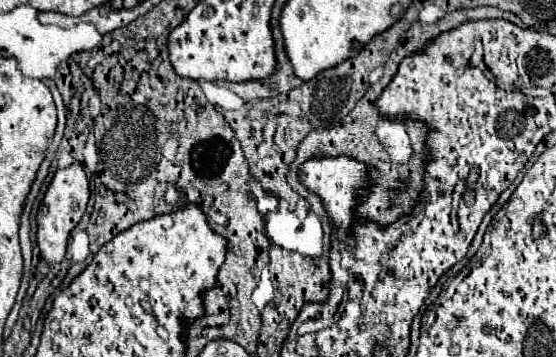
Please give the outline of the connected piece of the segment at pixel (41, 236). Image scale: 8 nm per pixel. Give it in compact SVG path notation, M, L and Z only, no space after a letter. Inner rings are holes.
M72 163L66 169L58 169L54 173L54 179L40 203L38 215L36 215L36 223L38 223L38 231L36 231L36 243L40 247L40 255L48 265L56 265L64 259L66 255L66 245L68 245L68 237L70 231L78 225L80 217L86 211L86 203L90 197L90 189L88 189L88 179L84 173L84 167L80 163Z

